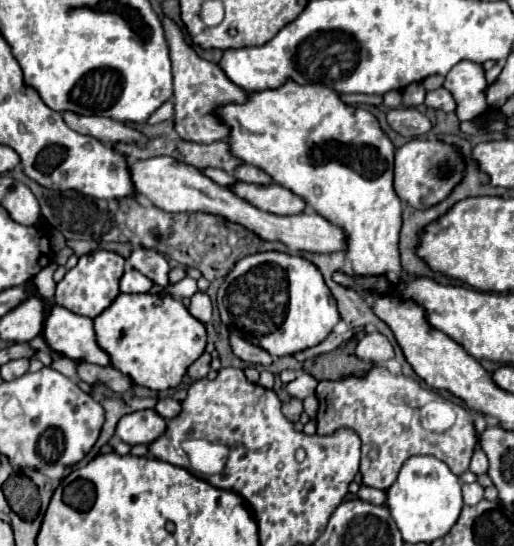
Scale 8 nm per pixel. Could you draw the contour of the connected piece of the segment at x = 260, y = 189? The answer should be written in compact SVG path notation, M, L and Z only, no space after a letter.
M236 179L228 189L236 197L254 205L256 209L262 209L262 211L268 211L274 215L298 215L306 209L306 203L298 195L294 195L292 191L288 191L276 183L252 185L252 183L244 183L244 181Z

